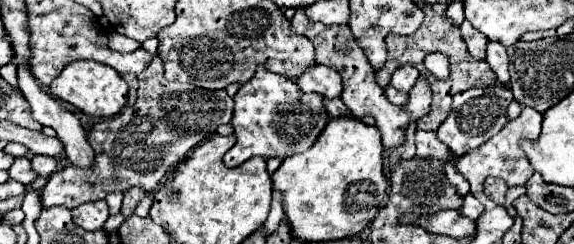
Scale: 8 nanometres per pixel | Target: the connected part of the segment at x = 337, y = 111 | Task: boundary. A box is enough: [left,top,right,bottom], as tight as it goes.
[324,97,350,117]

